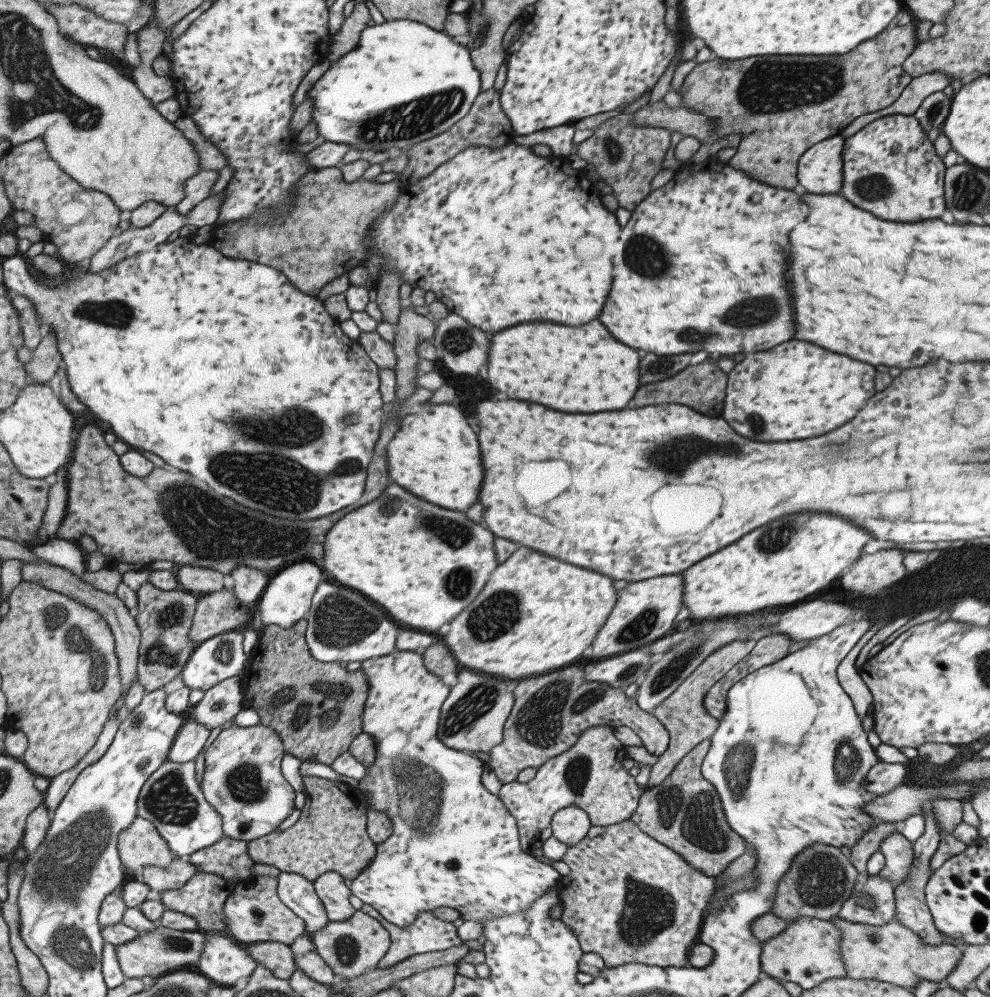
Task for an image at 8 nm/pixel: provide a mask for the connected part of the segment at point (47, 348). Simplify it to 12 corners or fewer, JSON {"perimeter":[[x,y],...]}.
{"perimeter":[[45,331],[24,365],[33,384],[48,384],[62,366],[57,336]]}

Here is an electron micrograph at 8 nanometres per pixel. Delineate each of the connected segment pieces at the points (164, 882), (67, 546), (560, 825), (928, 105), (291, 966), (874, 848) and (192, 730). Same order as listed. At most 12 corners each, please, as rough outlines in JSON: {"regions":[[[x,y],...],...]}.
{"regions":[[[186,858],[170,866],[144,866],[144,883],[152,890],[183,888],[196,874]],[[56,538],[30,551],[38,560],[82,577],[83,550]],[[579,806],[554,813],[551,831],[568,848],[592,828]],[[943,91],[922,101],[914,116],[926,135],[940,130],[951,101]],[[281,942],[243,943],[247,954],[272,975],[290,979],[295,955]],[[879,822],[854,847],[849,860],[858,874],[866,871],[869,858],[882,840],[895,833],[895,823]],[[188,717],[167,760],[194,761],[210,736]]]}

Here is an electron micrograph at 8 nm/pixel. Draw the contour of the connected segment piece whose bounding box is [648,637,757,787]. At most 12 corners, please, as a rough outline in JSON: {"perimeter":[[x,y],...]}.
{"perimeter":[[736,640],[709,654],[653,715],[669,732],[652,766],[658,786],[720,720],[706,693],[757,644]]}

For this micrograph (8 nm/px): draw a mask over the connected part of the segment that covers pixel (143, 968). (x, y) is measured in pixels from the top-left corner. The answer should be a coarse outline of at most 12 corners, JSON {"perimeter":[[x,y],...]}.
{"perimeter":[[158,926],[116,954],[127,979],[194,967],[205,934]]}

